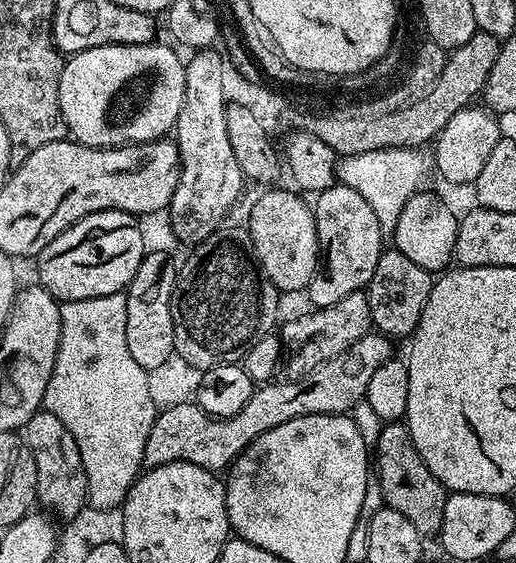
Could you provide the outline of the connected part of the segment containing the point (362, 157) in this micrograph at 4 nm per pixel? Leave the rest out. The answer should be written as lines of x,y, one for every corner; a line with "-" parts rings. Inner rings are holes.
384,147
381,151
345,155
338,163
338,179
350,189
362,193
366,205
374,209
381,231
392,233
403,207
425,186
424,174
430,171
430,163
424,160
424,153
410,147

